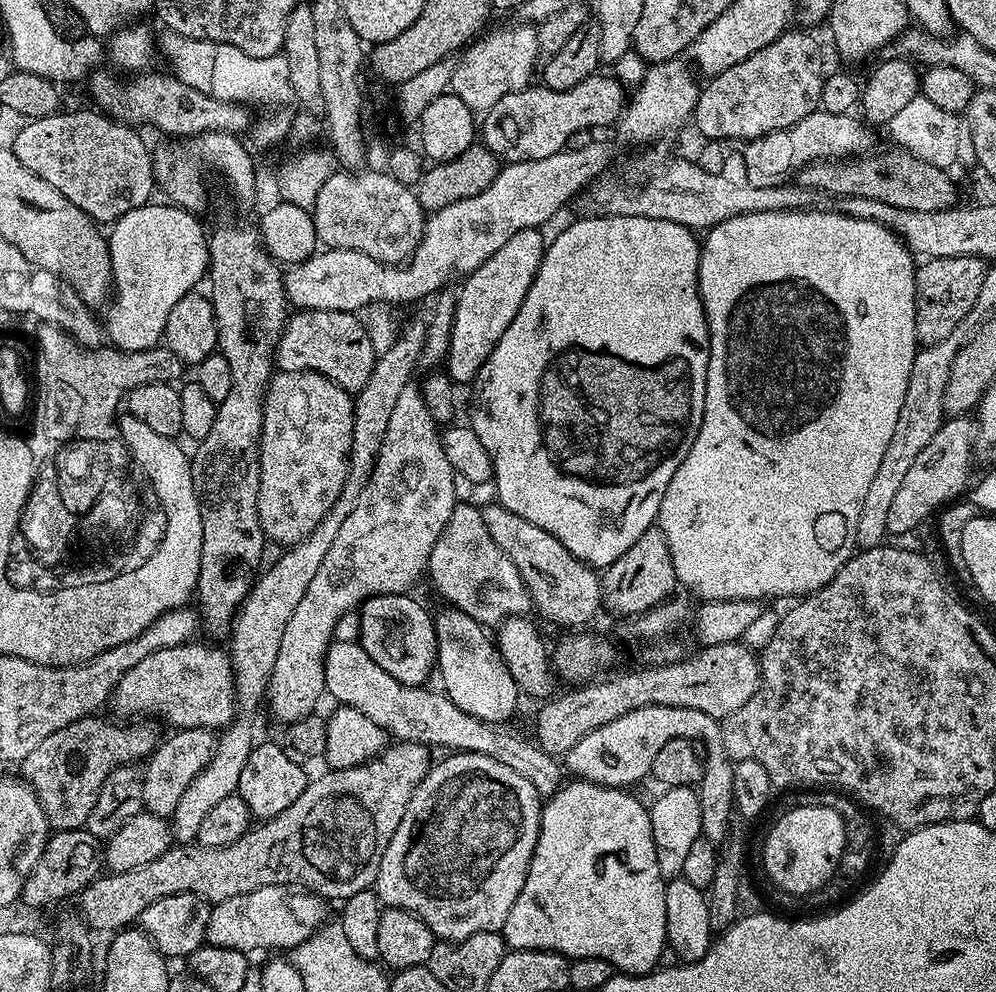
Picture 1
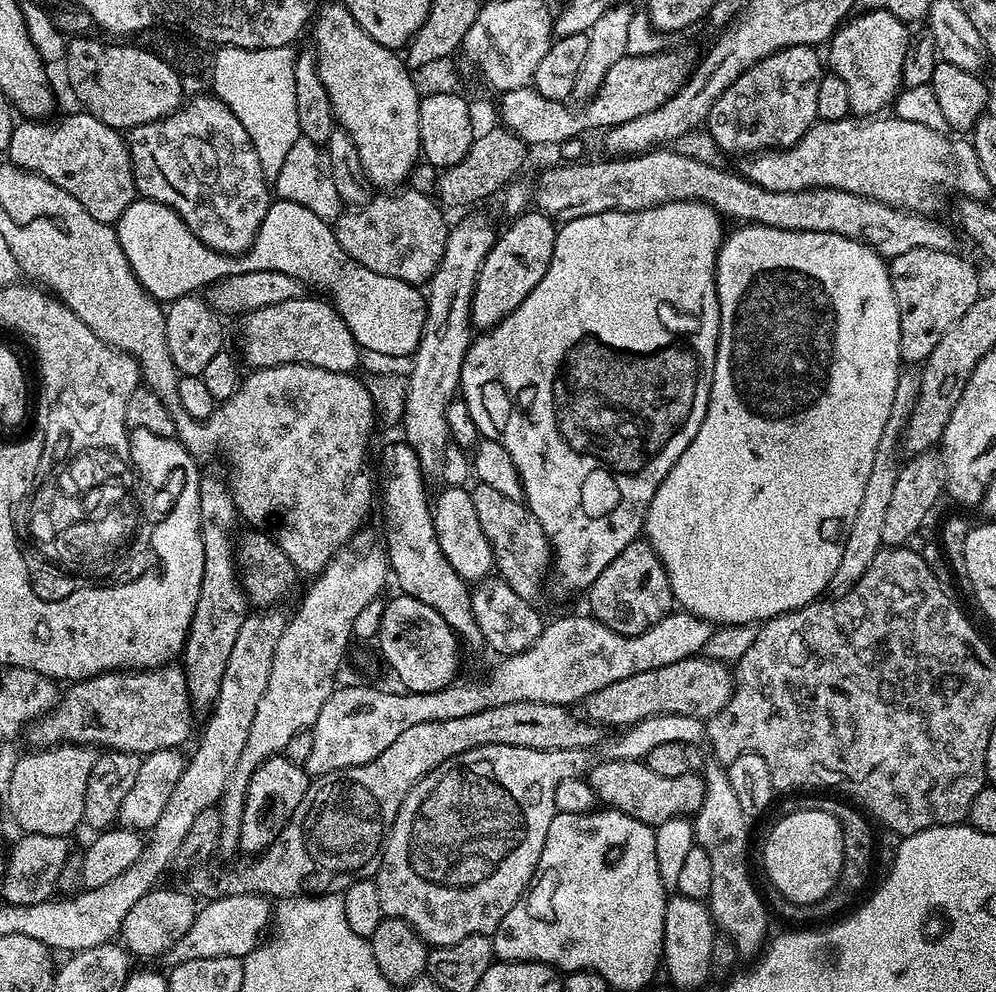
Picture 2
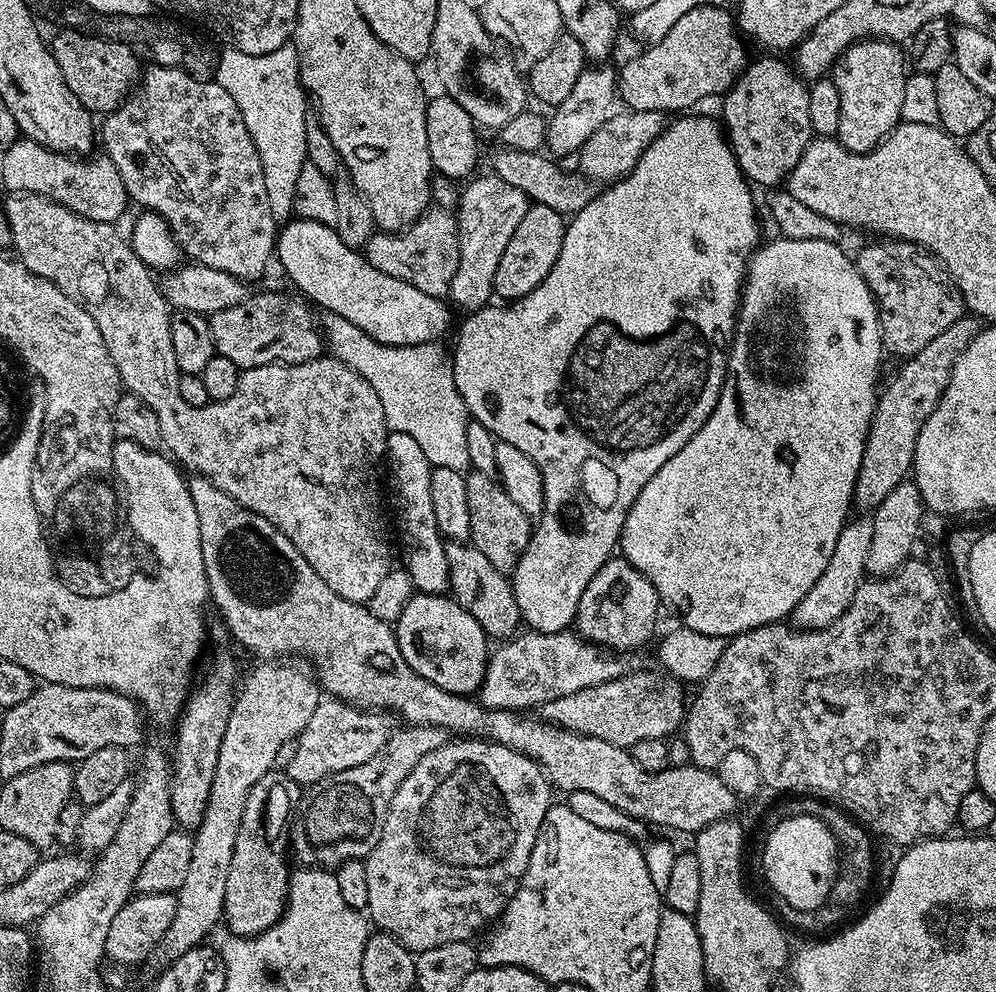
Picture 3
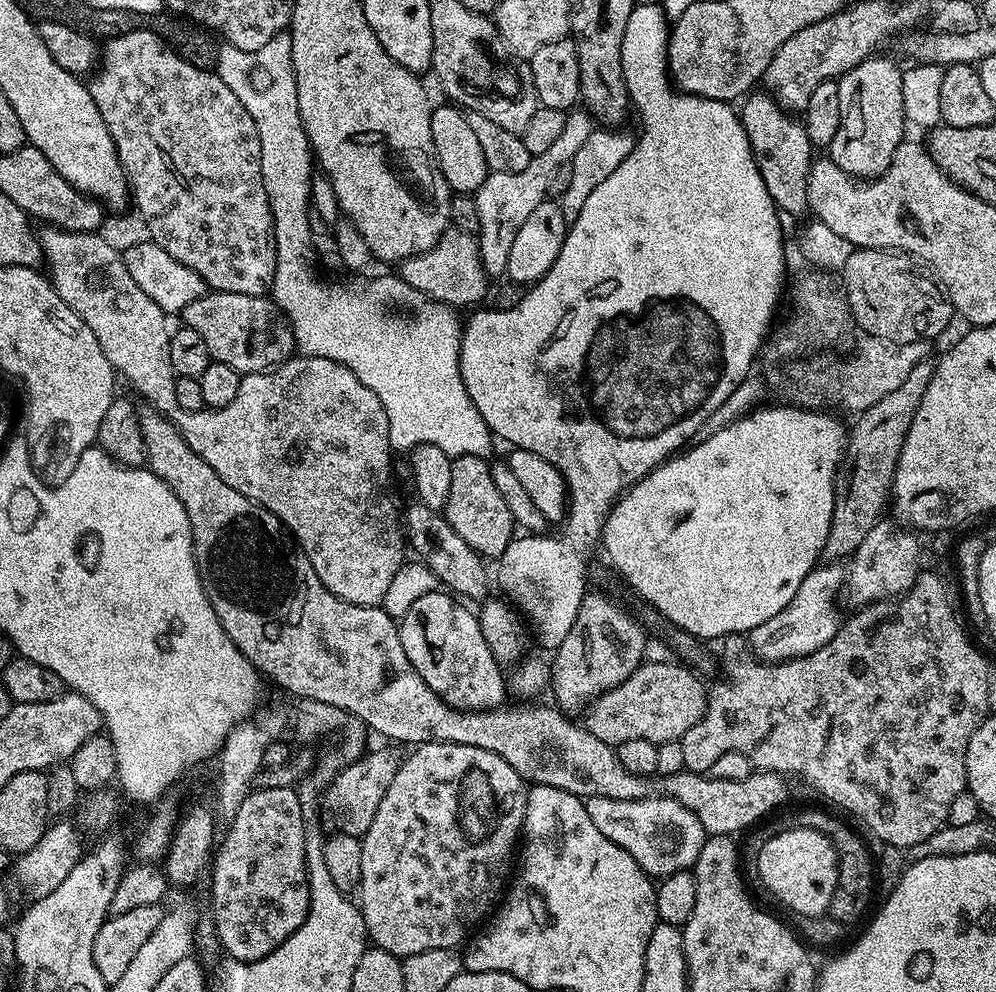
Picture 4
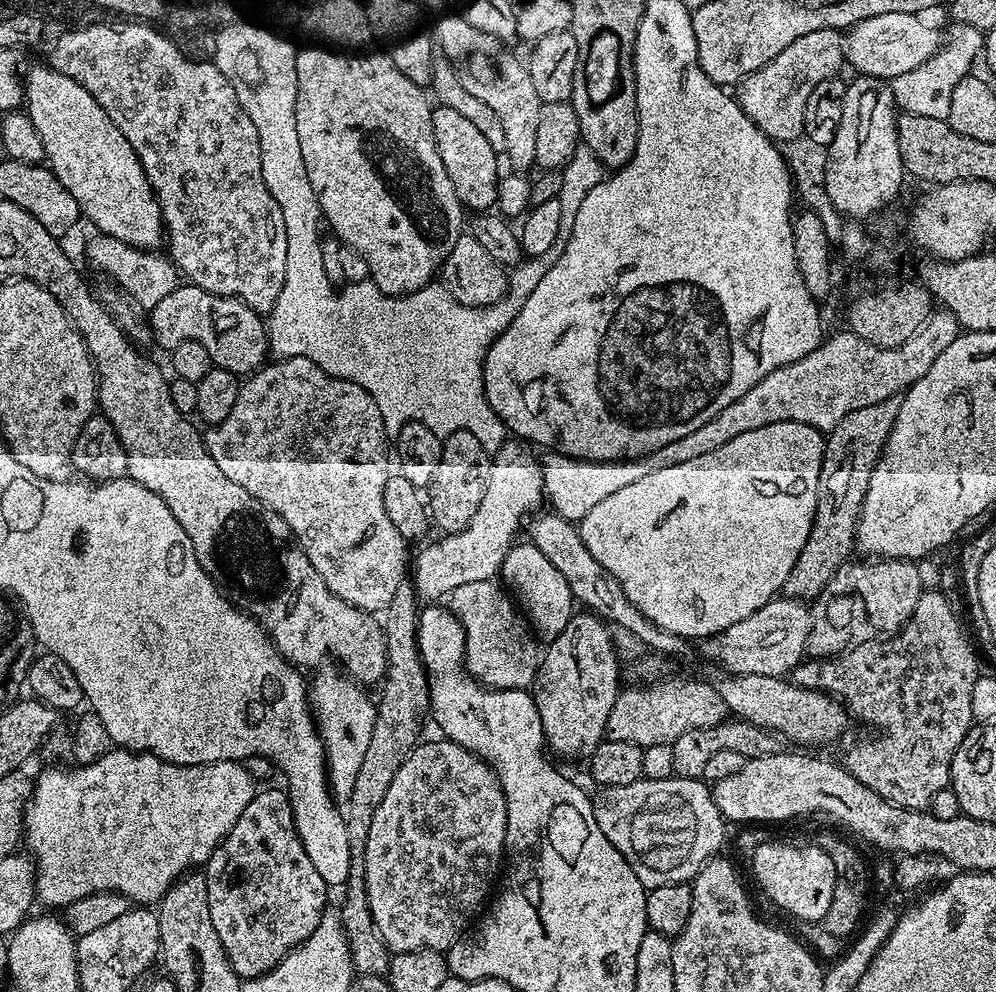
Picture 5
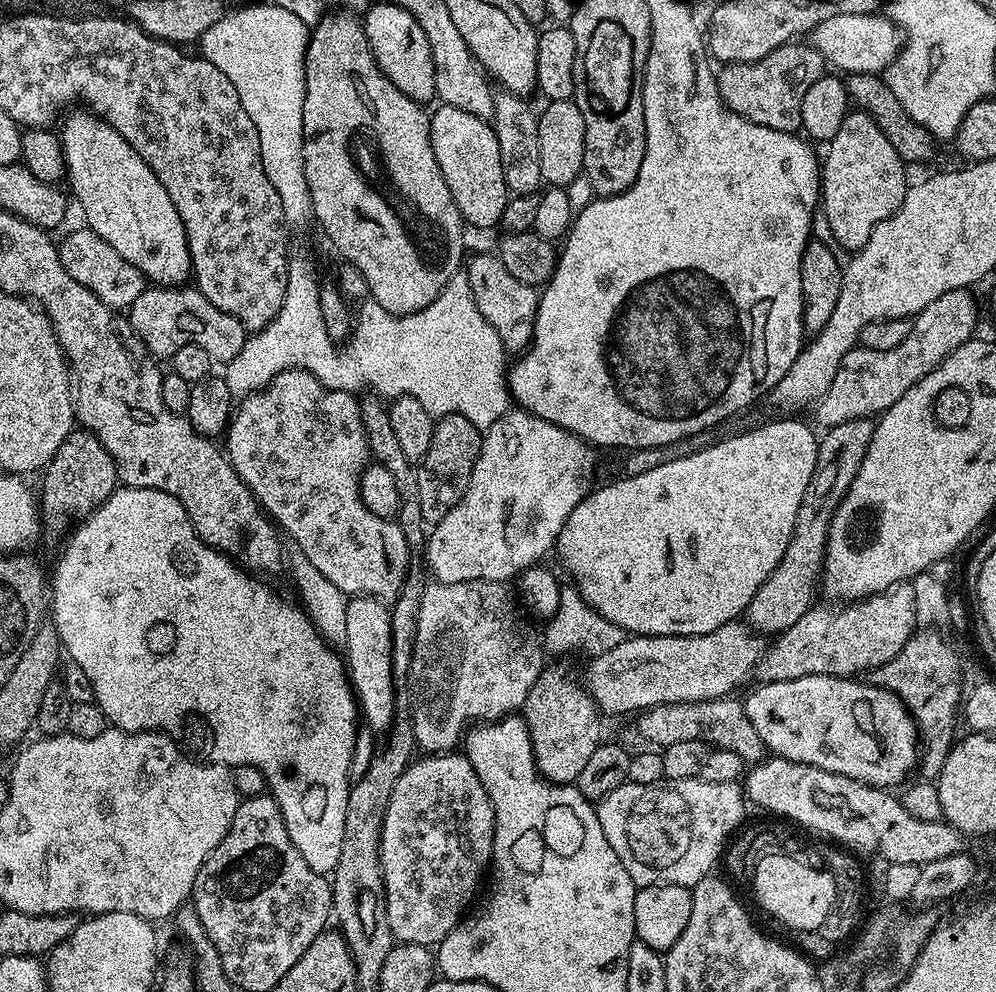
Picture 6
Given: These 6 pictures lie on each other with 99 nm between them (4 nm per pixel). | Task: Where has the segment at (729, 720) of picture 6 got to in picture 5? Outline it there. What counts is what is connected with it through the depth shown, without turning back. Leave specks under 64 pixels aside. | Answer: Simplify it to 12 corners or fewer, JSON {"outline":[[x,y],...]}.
{"outline":[[663,680],[616,695],[607,739],[672,744],[729,715],[715,683]]}

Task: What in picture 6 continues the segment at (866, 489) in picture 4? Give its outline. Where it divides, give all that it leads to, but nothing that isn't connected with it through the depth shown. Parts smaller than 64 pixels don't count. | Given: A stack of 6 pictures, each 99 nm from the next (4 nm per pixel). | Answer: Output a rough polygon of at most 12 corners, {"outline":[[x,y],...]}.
{"outline":[[868,418],[819,437],[792,541],[746,620],[782,633],[813,607],[832,516],[862,466]]}

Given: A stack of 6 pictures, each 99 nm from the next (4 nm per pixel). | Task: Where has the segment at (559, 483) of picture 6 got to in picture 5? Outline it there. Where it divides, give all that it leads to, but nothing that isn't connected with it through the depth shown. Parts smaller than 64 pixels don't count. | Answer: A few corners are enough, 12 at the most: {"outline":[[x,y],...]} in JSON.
{"outline":[[523,443],[492,456],[486,494],[461,532],[415,553],[421,601],[492,580],[520,523],[546,500]]}

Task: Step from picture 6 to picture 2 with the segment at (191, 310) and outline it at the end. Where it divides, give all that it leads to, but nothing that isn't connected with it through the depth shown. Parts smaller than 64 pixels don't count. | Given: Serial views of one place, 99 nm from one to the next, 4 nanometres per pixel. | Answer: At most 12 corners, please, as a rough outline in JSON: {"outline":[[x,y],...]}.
{"outline":[[307,294],[243,317],[249,369],[355,373],[362,357],[327,299]]}

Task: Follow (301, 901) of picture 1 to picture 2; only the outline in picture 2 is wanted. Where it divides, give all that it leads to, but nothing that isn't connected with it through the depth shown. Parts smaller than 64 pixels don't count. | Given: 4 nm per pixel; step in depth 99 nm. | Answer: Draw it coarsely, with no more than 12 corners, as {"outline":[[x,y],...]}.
{"outline":[[256,893],[219,896],[162,957],[245,957],[272,920]]}

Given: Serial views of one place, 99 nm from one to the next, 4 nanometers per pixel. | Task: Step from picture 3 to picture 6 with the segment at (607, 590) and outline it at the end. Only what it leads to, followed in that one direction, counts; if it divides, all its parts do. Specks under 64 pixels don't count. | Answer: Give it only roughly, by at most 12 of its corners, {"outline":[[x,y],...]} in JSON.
{"outline":[[545,667],[526,694],[536,769],[575,785],[602,742],[583,683]]}

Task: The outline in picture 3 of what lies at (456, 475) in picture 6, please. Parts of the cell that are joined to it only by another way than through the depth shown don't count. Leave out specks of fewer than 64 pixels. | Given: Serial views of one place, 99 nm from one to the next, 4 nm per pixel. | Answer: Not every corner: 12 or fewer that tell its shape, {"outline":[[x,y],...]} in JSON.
{"outline":[[465,475],[470,543],[510,574],[533,521],[500,482]]}

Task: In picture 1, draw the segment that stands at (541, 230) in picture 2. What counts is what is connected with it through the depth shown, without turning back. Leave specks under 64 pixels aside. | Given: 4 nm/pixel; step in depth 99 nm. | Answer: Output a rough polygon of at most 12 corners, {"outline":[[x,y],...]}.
{"outline":[[518,230],[463,277],[446,371],[471,385],[546,247]]}

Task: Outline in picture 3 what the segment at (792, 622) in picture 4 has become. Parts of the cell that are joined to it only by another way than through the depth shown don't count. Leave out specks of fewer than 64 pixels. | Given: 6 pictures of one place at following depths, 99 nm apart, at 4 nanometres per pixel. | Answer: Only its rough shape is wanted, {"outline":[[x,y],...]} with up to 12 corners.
{"outline":[[849,519],[830,566],[798,602],[795,627],[825,628],[866,579],[871,519]]}

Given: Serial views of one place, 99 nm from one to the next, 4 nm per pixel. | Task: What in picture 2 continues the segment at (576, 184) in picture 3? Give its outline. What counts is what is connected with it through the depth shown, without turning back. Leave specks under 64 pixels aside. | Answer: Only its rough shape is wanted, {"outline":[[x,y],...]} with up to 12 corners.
{"outline":[[673,150],[561,163],[556,222],[698,200],[729,221],[953,251],[940,220],[846,190],[771,192]]}

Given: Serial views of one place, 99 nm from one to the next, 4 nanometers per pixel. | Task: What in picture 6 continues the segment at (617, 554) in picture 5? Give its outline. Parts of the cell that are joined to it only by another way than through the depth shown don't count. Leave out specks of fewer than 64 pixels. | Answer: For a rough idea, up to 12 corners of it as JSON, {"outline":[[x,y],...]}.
{"outline":[[780,418],[621,475],[554,545],[625,633],[743,617],[817,433]]}

